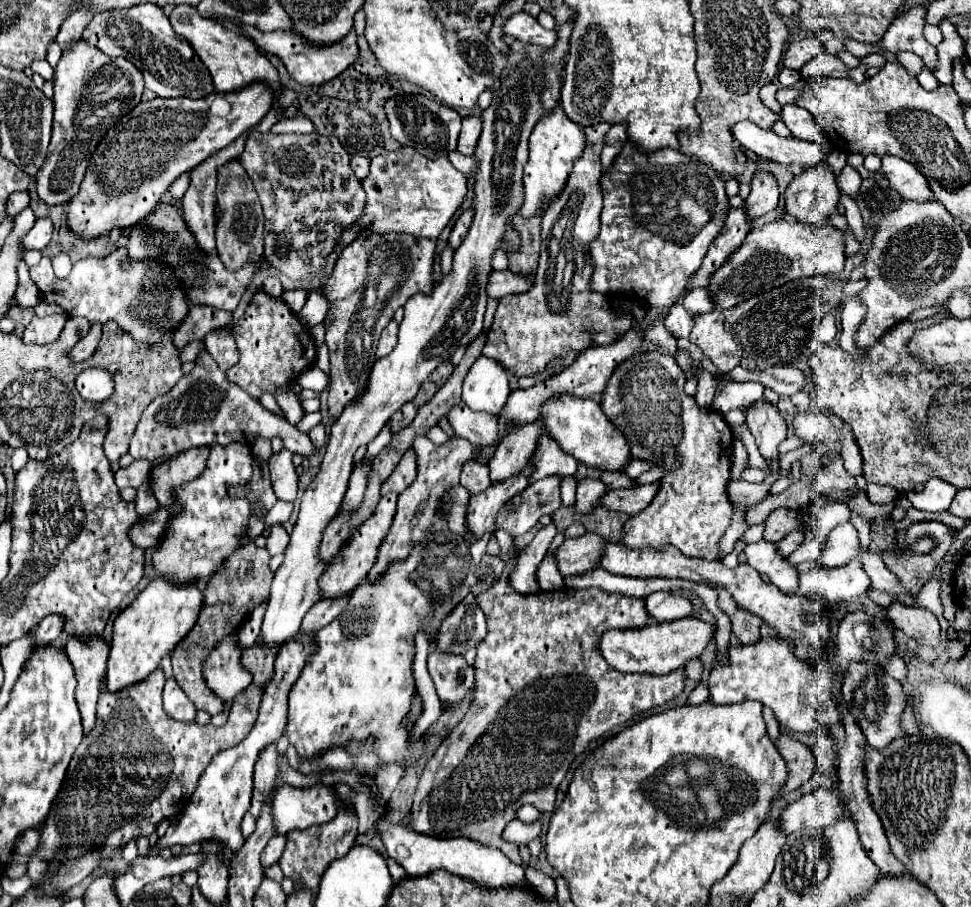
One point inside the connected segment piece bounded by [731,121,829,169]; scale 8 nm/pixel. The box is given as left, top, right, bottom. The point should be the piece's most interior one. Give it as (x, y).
(764, 142)

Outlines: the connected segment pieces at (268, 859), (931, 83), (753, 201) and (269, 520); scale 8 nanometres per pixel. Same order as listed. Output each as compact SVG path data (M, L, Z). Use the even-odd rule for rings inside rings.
M279 833L273 835L271 841L267 843L267 847L261 853L261 865L267 867L267 865L277 863L279 857L281 857L281 853L283 853L283 849L285 849L285 843L287 843L287 837L285 835L279 835Z
M923 67L921 69L921 73L917 75L917 81L921 83L921 87L923 89L927 89L927 91L933 91L933 89L937 89L941 83L937 81L937 77L929 71L929 67Z
M757 169L751 179L751 193L745 199L749 219L761 217L771 209L775 209L777 199L779 199L779 189L777 189L775 175L765 169Z
M277 501L277 503L273 505L273 509L267 513L265 523L267 523L267 525L273 525L273 523L285 523L285 521L291 517L291 511L293 511L293 503Z

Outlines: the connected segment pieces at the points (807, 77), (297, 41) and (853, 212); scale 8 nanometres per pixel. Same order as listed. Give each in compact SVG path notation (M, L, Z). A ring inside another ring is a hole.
M821 53L813 59L809 59L801 67L801 79L803 81L815 81L817 77L847 77L847 67L829 53Z
M243 27L243 31L245 31L251 39L255 39L255 43L257 43L263 51L267 51L267 53L271 53L271 55L277 55L277 57L285 63L285 67L287 67L287 71L291 73L291 77L293 77L297 83L301 83L301 85L321 85L321 83L331 81L331 79L337 77L343 69L347 69L347 67L357 59L357 55L359 55L355 29L351 29L351 33L347 33L341 41L331 43L331 45L309 45L309 41L303 39L303 37L301 37L299 33L295 33L295 31L293 31L293 33L281 33L281 31L277 31L277 33L261 33L259 29L245 29L245 27Z
M841 193L839 197L839 203L845 207L845 217L847 217L847 223L855 235L857 241L863 241L865 239L865 229L863 229L863 221L861 221L861 213L859 213L859 207L855 205L855 201L847 195L847 193Z

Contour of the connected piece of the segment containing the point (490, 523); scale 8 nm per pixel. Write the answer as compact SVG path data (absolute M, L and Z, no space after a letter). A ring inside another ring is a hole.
M527 465L521 475L513 477L509 481L491 485L483 493L471 495L471 499L467 503L465 525L467 525L467 531L473 541L479 541L485 533L495 533L495 519L497 519L499 507L527 487L529 471L531 471L531 465Z

